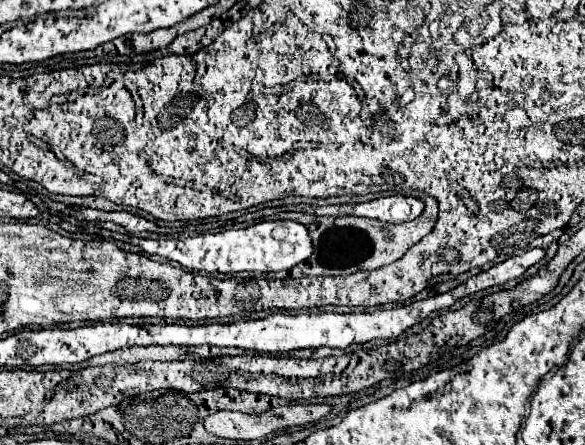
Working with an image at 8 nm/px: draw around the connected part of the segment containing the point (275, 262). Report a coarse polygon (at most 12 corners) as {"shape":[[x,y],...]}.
{"shape":[[264,220],[180,239],[125,237],[188,271],[272,273],[312,255],[308,229]]}

